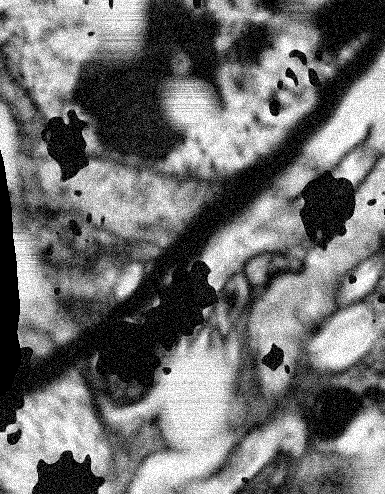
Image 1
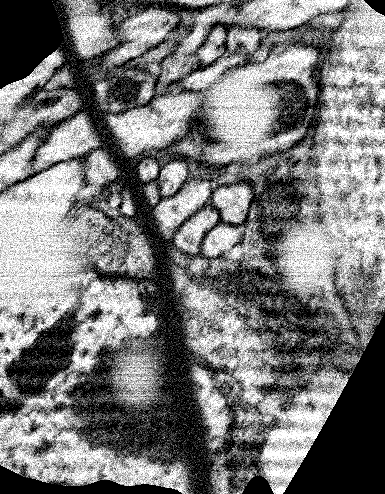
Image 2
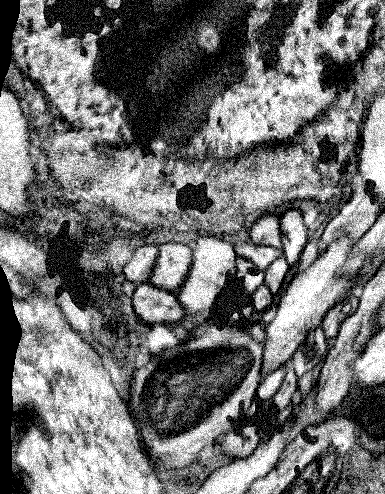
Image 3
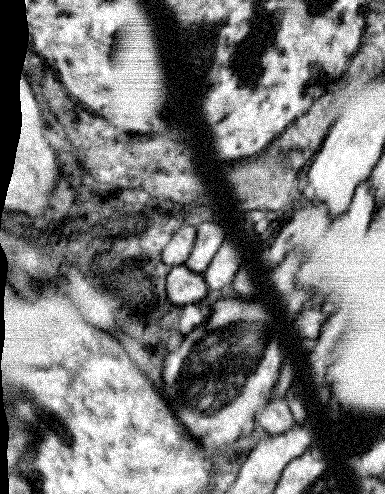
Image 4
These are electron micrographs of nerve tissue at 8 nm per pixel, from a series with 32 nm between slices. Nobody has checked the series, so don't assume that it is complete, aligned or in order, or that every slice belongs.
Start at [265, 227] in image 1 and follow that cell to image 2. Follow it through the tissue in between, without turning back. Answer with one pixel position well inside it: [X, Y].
[165, 120]

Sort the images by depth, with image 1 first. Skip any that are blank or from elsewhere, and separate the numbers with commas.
1, 3, 4, 2

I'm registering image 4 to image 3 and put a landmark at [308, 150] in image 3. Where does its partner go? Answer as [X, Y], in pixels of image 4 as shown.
[269, 164]

